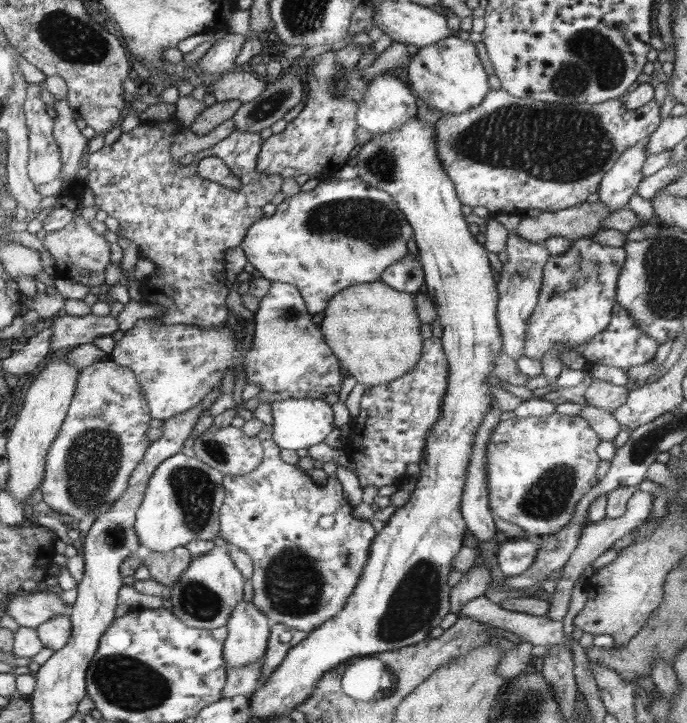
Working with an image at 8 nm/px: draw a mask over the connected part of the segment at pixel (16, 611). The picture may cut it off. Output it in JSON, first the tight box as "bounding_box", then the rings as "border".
{"bounding_box":[5,589,70,628],"border":[[[36,589],[13,596],[12,600],[8,601],[5,614],[14,618],[20,626],[36,628],[52,616],[69,612],[70,605],[62,601],[58,594]]]}

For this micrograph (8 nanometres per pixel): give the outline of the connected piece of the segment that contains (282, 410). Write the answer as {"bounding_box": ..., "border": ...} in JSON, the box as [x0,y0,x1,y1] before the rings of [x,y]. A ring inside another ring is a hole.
{"bounding_box":[270,398,334,450],"border":[[[293,398],[270,403],[272,408],[272,441],[280,448],[290,450],[302,450],[302,448],[314,447],[320,442],[325,442],[324,438],[334,430],[334,415],[332,406],[326,400],[304,399],[295,400]]]}

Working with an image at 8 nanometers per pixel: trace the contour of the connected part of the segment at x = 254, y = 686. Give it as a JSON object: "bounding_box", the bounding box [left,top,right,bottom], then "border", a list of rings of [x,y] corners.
{"bounding_box":[222,658,263,698],"border":[[[263,658],[251,662],[240,668],[228,668],[227,679],[222,688],[223,698],[232,698],[238,695],[246,696],[252,694],[259,688],[259,676],[263,665]]]}

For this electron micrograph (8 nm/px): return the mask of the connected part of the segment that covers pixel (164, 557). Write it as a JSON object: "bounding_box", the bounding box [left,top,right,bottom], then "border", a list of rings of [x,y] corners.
{"bounding_box":[143,546,193,587],"border":[[[184,546],[170,552],[151,552],[143,564],[148,567],[152,580],[172,587],[182,578],[193,558],[191,551]]]}

